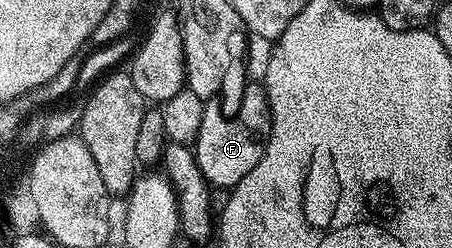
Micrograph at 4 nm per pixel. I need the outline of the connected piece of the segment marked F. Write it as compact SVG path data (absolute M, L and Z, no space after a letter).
M249 83L246 86L241 93L241 106L238 107L234 117L213 117L213 113L209 111L203 115L203 123L199 127L199 135L195 142L195 154L197 163L210 186L232 187L239 184L243 175L247 175L247 171L251 171L265 154L269 136L273 130L273 113L269 109L269 96L265 94L264 84Z

